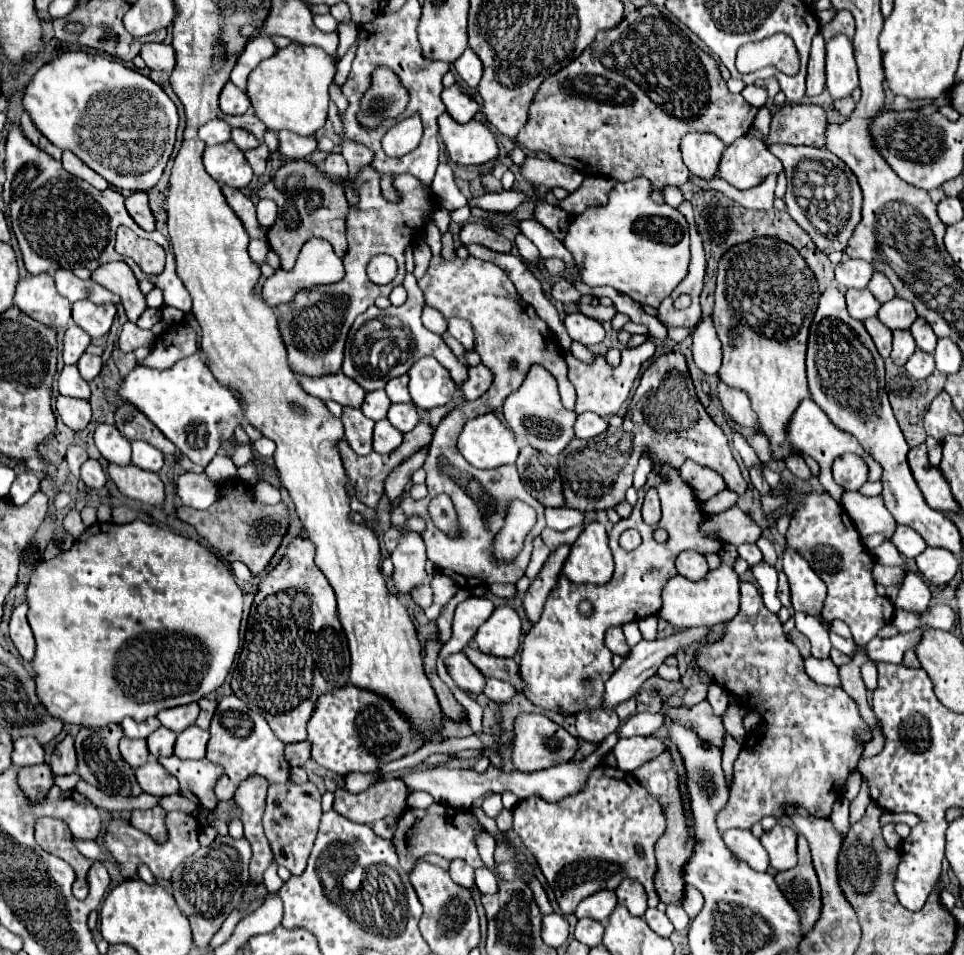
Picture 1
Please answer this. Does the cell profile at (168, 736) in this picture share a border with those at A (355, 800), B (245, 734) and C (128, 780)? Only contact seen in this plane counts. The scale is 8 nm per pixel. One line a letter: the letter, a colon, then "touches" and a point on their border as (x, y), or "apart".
A: apart
B: apart
C: apart

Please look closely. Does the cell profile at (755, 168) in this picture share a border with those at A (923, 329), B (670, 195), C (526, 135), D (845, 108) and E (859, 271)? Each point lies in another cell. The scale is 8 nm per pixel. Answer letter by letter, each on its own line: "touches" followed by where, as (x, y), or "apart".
A: apart
B: apart
C: touches (737, 138)
D: apart
E: apart

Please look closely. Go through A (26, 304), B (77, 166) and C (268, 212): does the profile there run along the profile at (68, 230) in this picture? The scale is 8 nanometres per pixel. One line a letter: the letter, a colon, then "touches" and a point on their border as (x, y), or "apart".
A: touches (42, 272)
B: touches (82, 179)
C: apart

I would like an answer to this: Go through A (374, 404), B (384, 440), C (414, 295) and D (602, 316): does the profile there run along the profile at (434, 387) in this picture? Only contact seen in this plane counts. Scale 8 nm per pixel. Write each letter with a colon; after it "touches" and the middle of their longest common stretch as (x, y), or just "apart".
A: apart
B: apart
C: touches (440, 364)
D: apart

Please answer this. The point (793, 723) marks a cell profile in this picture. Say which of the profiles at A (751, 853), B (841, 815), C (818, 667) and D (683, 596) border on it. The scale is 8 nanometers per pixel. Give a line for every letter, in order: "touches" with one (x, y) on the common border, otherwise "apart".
A: touches (735, 828)
B: touches (833, 806)
C: touches (816, 681)
D: touches (739, 603)

